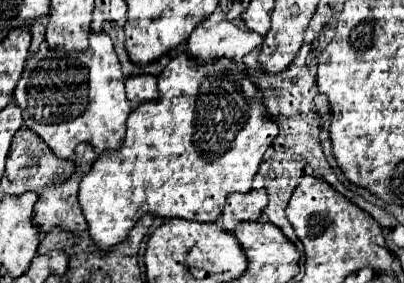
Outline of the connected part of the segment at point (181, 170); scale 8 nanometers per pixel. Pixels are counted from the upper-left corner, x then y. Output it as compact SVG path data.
M179 54L177 58L173 58L167 68L163 70L163 74L157 78L159 84L159 100L157 102L143 102L139 108L135 108L129 118L127 118L127 132L125 132L125 142L121 152L117 154L103 154L91 168L91 172L81 180L81 190L79 190L79 204L83 208L83 216L87 218L87 230L91 240L97 244L99 252L109 252L113 250L117 244L121 244L129 230L133 228L133 224L143 218L145 214L151 216L161 216L161 218L183 218L183 220L197 220L197 222L215 222L225 206L225 200L229 194L233 192L241 192L247 194L251 190L251 182L253 176L259 170L263 152L273 144L273 140L277 138L277 124L269 118L265 118L265 106L259 100L259 90L255 88L255 84L249 80L249 76L239 68L239 64L231 58L219 58L215 64L197 64L195 60L191 60L187 54Z

